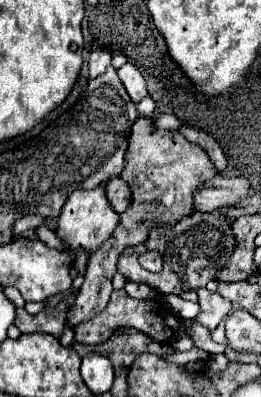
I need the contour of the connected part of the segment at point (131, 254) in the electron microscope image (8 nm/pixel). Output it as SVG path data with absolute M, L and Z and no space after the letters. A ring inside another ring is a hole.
M220 211L212 213L194 213L194 217L182 217L176 221L176 225L168 225L168 229L152 229L148 233L148 241L124 249L124 253L118 259L118 271L126 275L128 281L146 283L160 291L162 295L170 293L182 293L188 289L200 289L206 287L208 281L212 281L220 269L222 263L228 261L228 253L234 251L234 233L230 229L230 223ZM158 249L164 259L164 271L162 273L148 273L140 267L138 255Z

